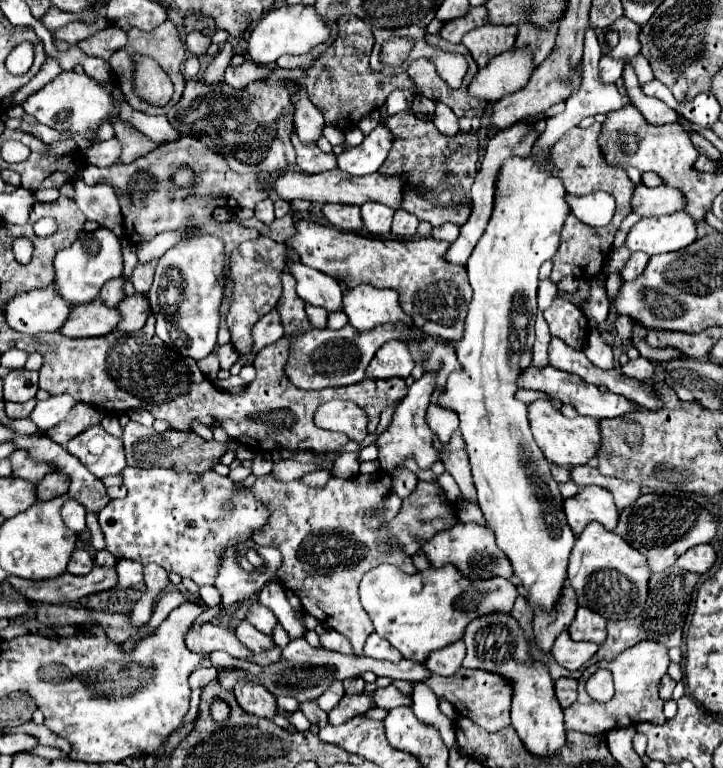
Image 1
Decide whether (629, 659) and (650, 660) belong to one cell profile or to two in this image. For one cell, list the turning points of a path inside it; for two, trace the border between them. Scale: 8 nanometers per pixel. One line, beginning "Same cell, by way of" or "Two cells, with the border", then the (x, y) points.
Same cell, by way of (639, 658)

